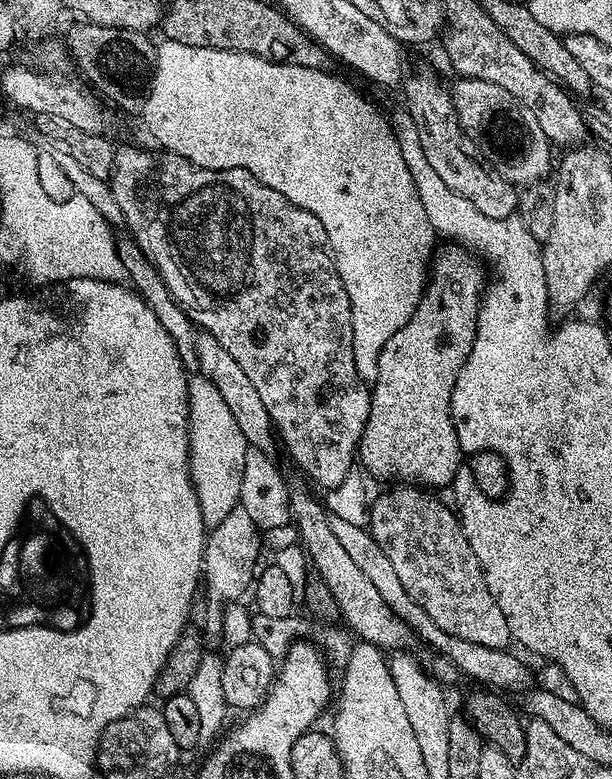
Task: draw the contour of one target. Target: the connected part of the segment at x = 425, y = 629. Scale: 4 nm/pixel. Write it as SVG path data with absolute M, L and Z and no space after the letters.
M332 516L331 521L338 543L350 553L350 559L356 563L358 570L362 570L362 574L366 574L366 578L370 578L371 584L378 589L378 594L382 594L386 606L390 606L390 610L394 610L394 614L398 618L406 621L408 629L415 639L417 636L422 643L429 644L433 648L431 650L433 653L445 656L456 668L457 673L463 677L466 675L474 680L481 680L484 683L481 685L495 686L500 690L505 690L504 688L528 690L533 687L533 669L528 669L518 657L511 656L511 651L471 644L466 642L466 638L454 638L454 634L446 634L446 630L442 630L436 625L434 618L430 618L430 614L426 614L426 610L422 610L422 606L418 606L418 602L414 602L414 598L410 598L406 594L406 589L403 588L402 581L398 579L398 574L394 571L390 558L386 558L386 550L382 550L382 546L378 546L378 542L368 528L359 528L351 522L342 522L342 518L337 516Z

